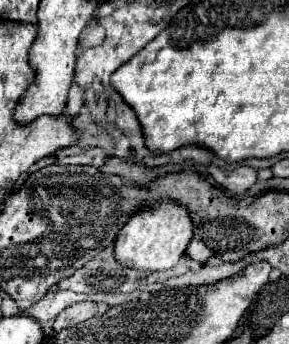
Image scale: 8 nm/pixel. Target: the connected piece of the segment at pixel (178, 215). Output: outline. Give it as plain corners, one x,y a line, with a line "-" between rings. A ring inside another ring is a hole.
157,202
157,206
145,206
145,210
133,214
133,218
121,228
115,240
115,258
123,266
137,270
167,270
179,262
191,238
193,220
189,218
189,210
177,206
177,202

